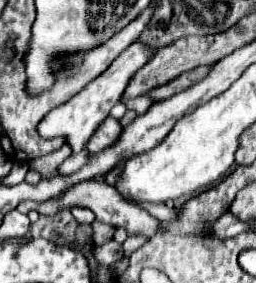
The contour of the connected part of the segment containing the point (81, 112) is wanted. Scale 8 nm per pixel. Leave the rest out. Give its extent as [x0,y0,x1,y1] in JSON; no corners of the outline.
[38,42,154,154]

